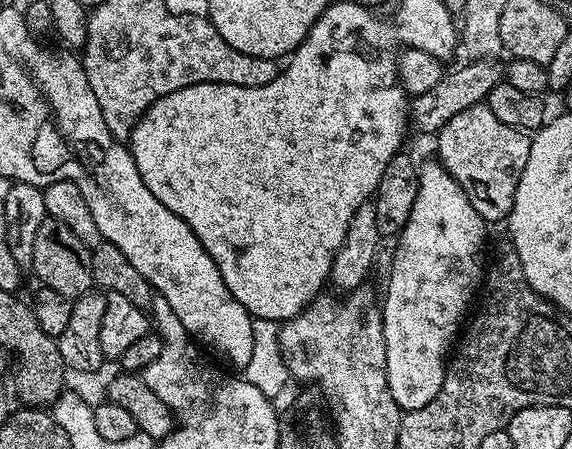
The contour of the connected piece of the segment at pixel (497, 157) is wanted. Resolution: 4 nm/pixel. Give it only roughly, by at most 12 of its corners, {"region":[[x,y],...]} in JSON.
{"region":[[487,103],[435,133],[489,225],[507,221],[532,141]]}

